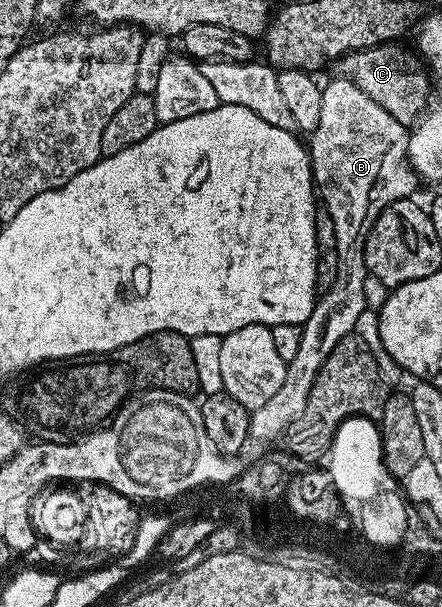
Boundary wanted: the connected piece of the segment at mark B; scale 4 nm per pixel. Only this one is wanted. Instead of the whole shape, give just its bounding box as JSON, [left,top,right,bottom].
[249,79,419,441]

